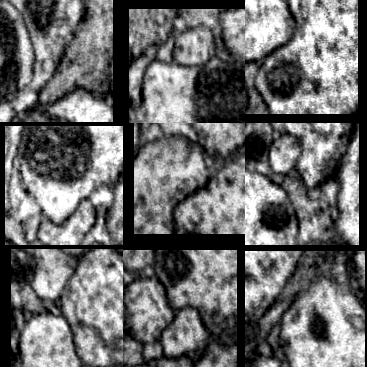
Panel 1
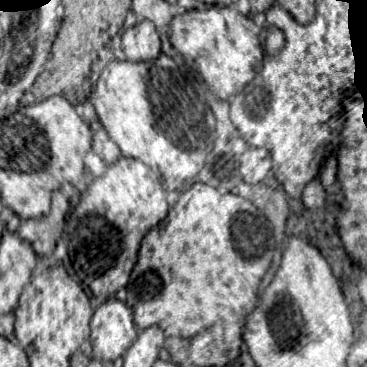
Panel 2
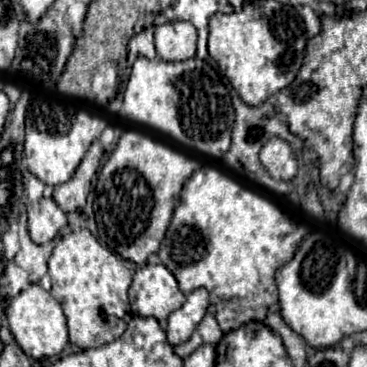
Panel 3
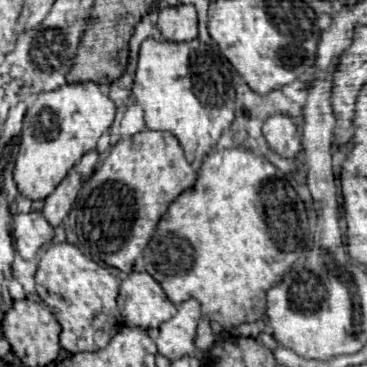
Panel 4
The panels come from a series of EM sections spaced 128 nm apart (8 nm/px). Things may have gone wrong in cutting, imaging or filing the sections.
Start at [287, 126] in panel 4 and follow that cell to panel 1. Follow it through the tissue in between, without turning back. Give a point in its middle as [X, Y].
[284, 151]

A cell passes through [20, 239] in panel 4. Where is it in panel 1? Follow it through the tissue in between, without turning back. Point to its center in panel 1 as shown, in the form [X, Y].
[53, 270]

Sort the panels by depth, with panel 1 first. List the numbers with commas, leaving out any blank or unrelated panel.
1, 2, 3, 4

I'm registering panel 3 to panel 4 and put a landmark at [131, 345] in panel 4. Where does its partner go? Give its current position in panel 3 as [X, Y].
[138, 337]

